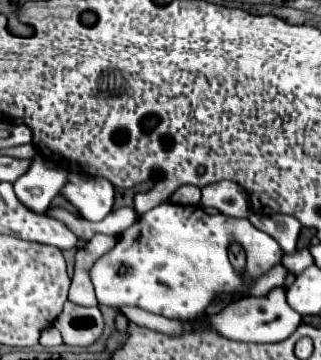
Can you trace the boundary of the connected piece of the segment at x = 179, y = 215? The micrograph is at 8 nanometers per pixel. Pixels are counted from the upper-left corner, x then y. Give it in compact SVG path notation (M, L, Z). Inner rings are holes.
M165 202L127 228L117 246L103 254L89 270L97 302L103 306L139 306L153 314L175 320L203 316L217 294L247 294L241 276L233 270L227 254L231 244L247 246L247 278L259 278L273 264L281 262L281 248L271 236L253 228L245 218L205 214L199 206L179 206Z

